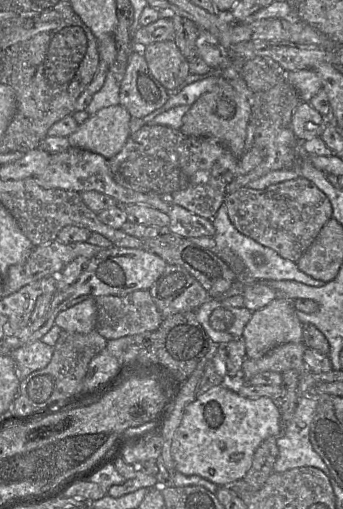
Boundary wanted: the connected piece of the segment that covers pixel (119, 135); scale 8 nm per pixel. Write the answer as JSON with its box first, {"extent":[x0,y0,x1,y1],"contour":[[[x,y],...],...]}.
{"extent":[69,105,133,159],"contour":[[[119,105],[103,108],[89,116],[69,137],[72,148],[81,148],[110,159],[118,154],[130,136],[130,122],[133,119],[128,110]]]}

